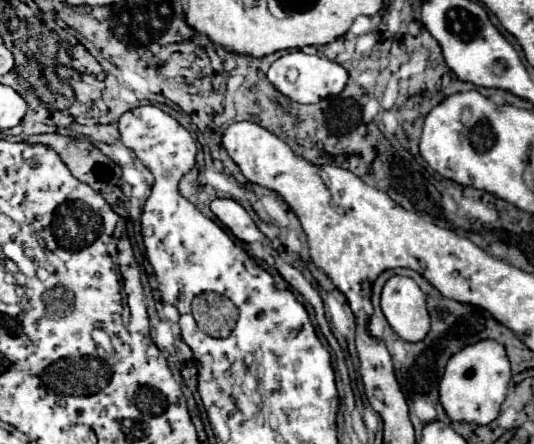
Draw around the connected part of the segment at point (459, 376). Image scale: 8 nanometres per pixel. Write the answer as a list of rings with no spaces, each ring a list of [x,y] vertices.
[[[494,340],[479,341],[449,359],[438,389],[441,393],[441,405],[455,421],[475,421],[479,425],[487,425],[497,417],[511,377],[511,366],[505,347]]]

